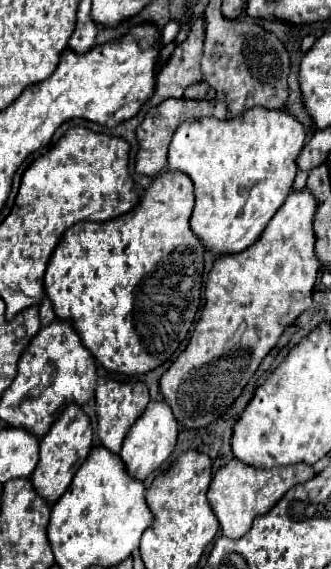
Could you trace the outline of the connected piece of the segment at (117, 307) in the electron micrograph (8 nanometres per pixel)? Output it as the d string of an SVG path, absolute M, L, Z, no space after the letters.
M159 172L137 206L107 222L77 222L57 244L45 272L45 292L59 320L69 320L89 352L107 370L145 374L169 360L197 316L203 284L203 244L191 232L193 182L183 172Z

